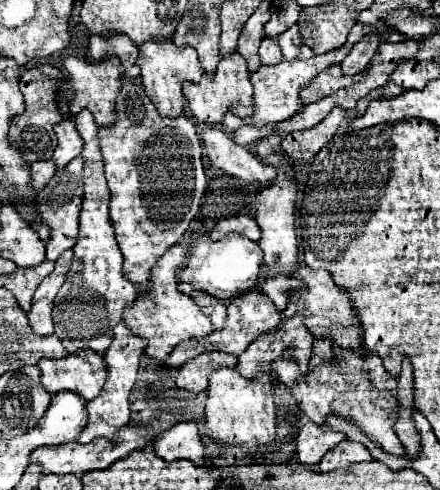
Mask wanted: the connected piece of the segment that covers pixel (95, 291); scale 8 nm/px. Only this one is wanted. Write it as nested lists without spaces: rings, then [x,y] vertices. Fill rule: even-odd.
[[[82,109],[76,115],[68,113],[68,117],[76,123],[76,129],[84,139],[84,151],[82,151],[84,201],[80,211],[80,235],[74,245],[72,267],[54,299],[54,309],[52,309],[54,335],[62,341],[62,345],[66,345],[68,353],[74,353],[78,349],[92,349],[96,353],[104,353],[104,349],[108,349],[110,345],[112,329],[120,323],[124,307],[134,303],[138,289],[122,273],[124,257],[116,243],[112,221],[108,217],[110,189],[106,187],[104,161],[100,155],[100,145],[96,135],[98,129],[96,123],[92,121],[92,113],[88,113],[88,109]]]

